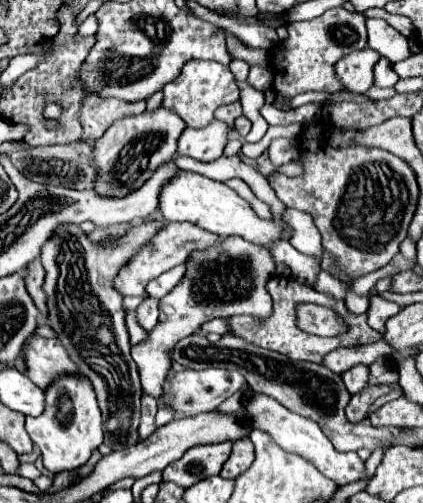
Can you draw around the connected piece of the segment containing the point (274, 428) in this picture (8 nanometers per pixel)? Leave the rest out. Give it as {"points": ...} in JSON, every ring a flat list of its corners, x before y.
{"points":[[254,393,250,397,250,403,244,403,244,409,242,409,240,415,246,419,246,425,266,431,272,437,274,443,278,443,282,449,286,449,290,453,296,453,296,455,304,457,306,461,316,465,316,469,324,477,332,479,338,485,346,485,346,483,358,481,358,479,362,479,366,475,364,473,364,461,356,453,340,453,340,451,336,451,332,447,330,439,322,433,322,429,314,421,304,419,304,417,288,411,286,407,282,407,276,399,272,399,268,395]]}

